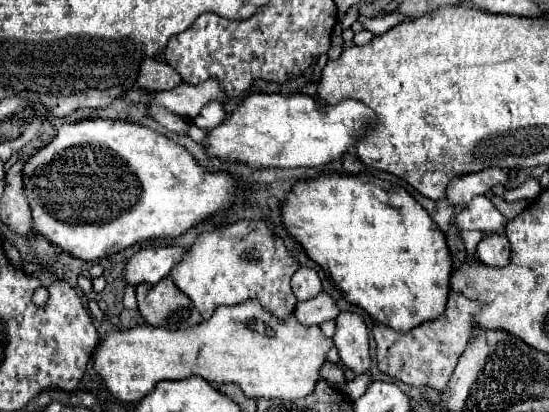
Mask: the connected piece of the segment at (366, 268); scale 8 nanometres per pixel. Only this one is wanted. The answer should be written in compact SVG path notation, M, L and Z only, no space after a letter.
M325 170L293 186L281 208L281 222L287 234L303 246L307 256L329 272L331 280L343 290L345 300L361 306L373 320L397 332L407 332L445 312L449 274L453 270L449 248L439 226L405 188L369 176L367 172L353 176Z

